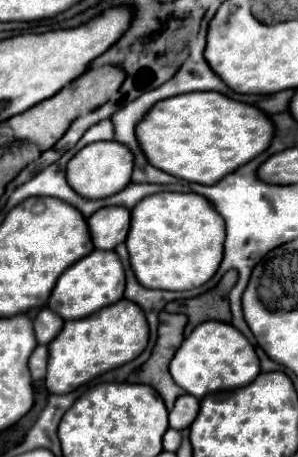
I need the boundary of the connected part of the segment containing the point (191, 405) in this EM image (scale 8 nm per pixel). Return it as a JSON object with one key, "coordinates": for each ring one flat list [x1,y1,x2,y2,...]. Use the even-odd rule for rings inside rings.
{"coordinates":[[190,394,180,396,170,412,170,428,176,428,176,430,188,428,198,414,198,406,200,406,198,398,194,398]]}

